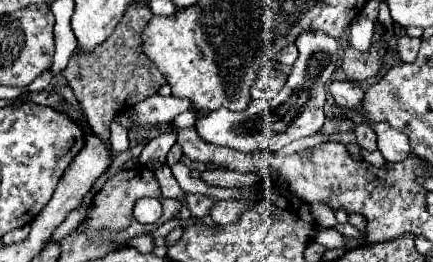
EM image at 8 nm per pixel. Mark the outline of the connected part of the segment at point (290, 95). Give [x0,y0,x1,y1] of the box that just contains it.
[196,32,338,152]

